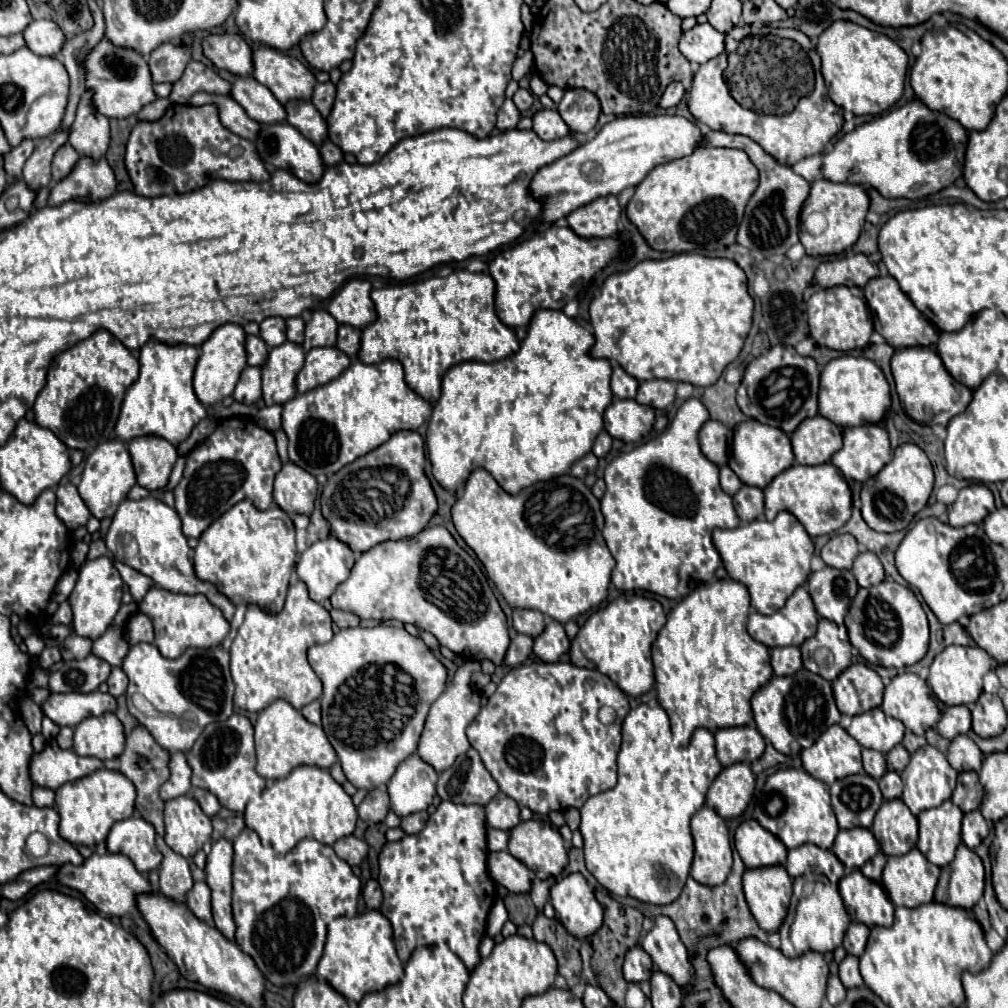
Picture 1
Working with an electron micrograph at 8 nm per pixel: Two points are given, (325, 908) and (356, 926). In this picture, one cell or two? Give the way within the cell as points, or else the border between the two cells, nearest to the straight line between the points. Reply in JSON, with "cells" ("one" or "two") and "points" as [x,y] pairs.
{"cells":"two","points":[[315,975],[318,962],[320,961],[320,958],[322,957],[324,951],[328,924],[334,918],[340,916],[352,917],[359,912]]}

